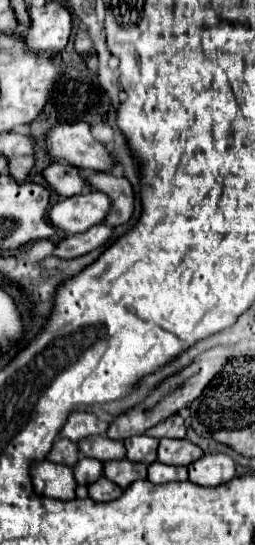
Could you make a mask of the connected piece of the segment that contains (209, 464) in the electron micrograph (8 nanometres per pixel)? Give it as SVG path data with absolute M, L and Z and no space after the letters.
M204 454L196 464L188 466L190 482L200 484L204 488L214 488L226 484L234 478L236 466L228 454Z

